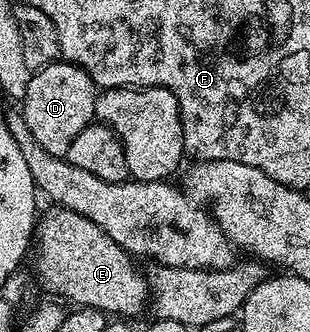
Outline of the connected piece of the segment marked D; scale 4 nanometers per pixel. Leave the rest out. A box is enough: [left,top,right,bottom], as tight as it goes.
[21,59,96,157]

